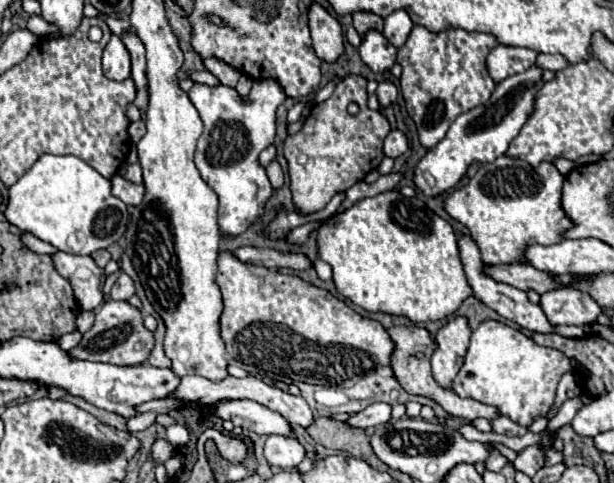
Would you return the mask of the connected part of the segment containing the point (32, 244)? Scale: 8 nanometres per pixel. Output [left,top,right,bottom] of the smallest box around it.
[21,233,57,253]

